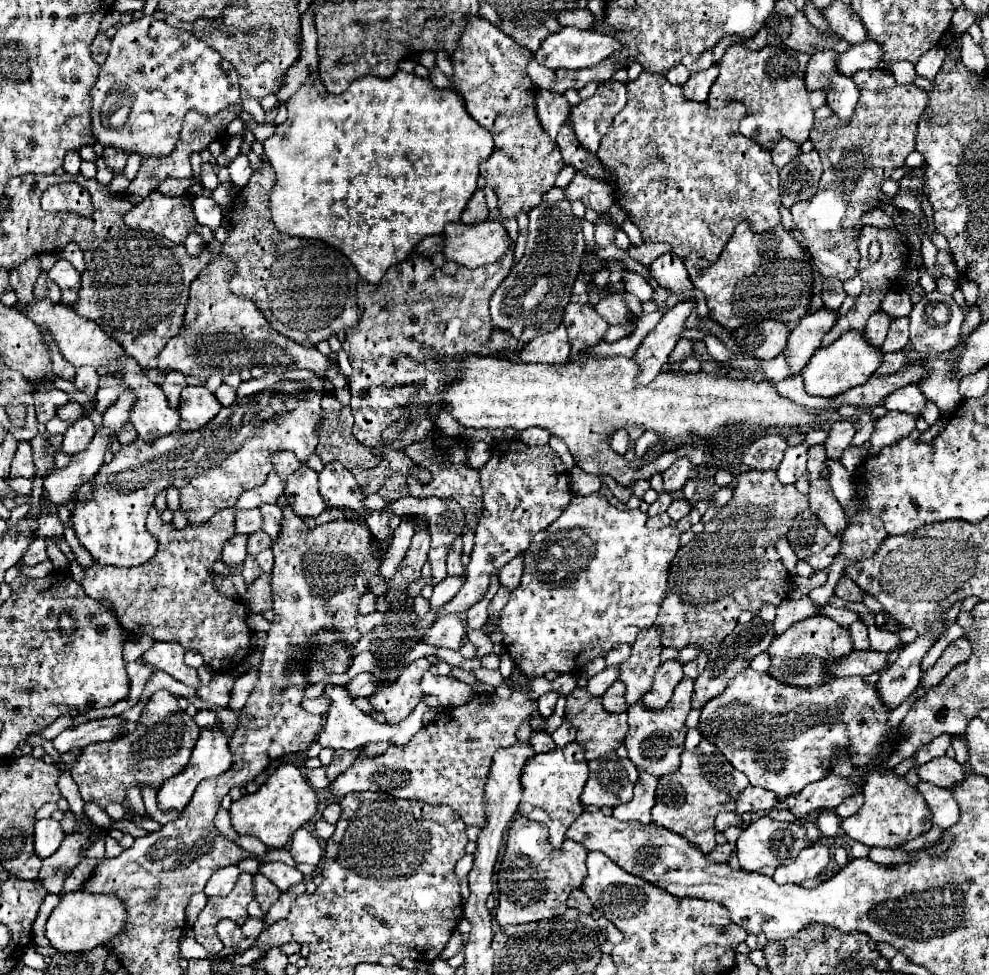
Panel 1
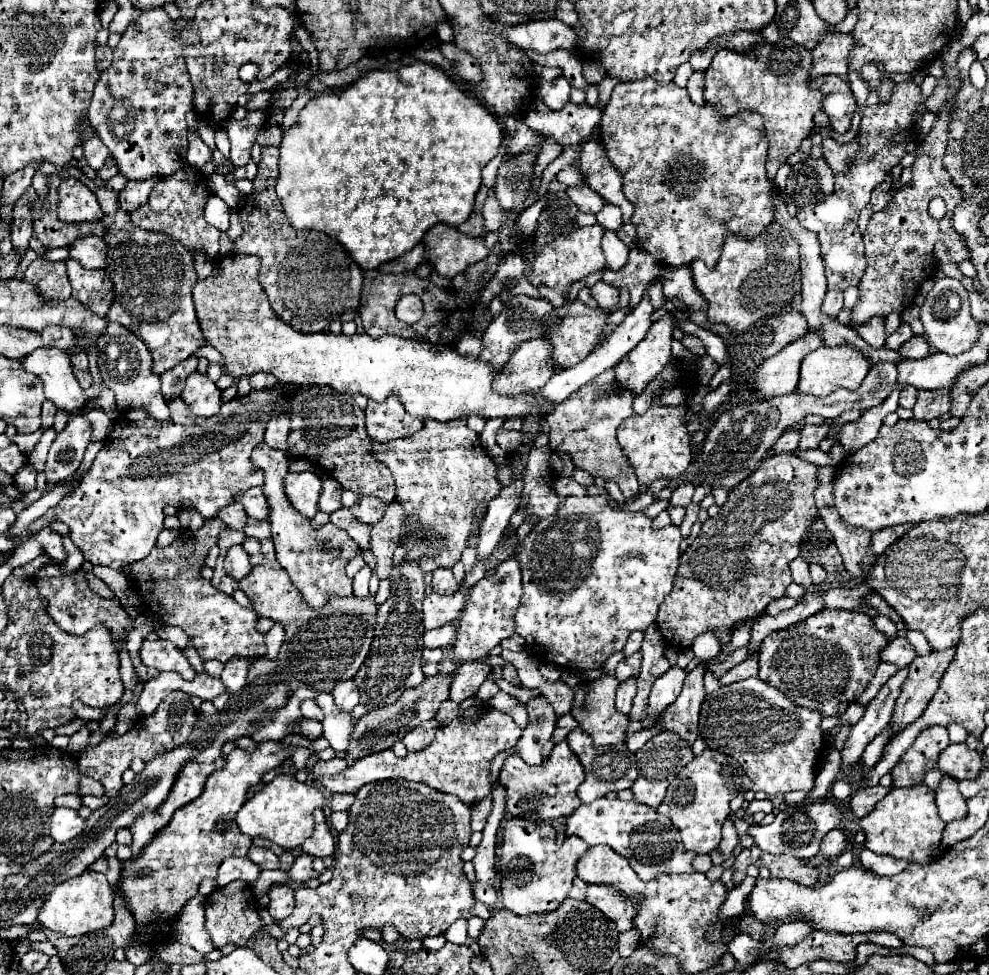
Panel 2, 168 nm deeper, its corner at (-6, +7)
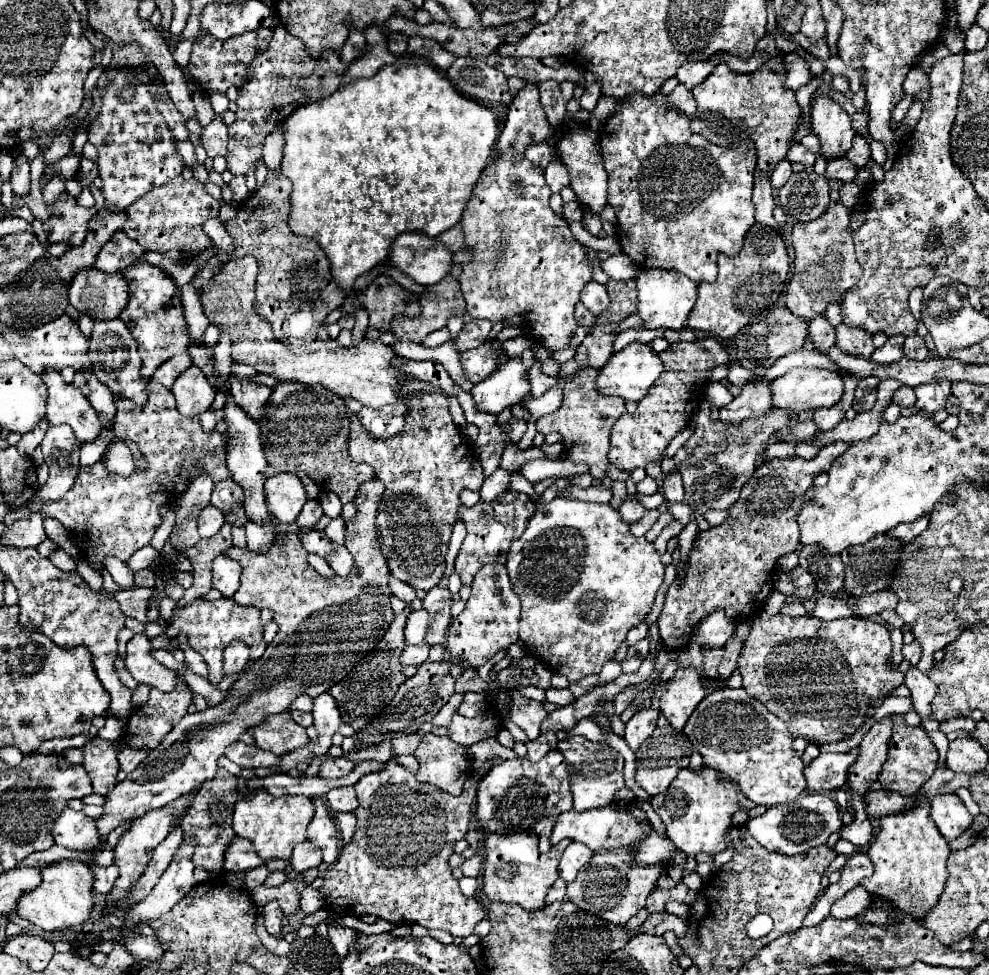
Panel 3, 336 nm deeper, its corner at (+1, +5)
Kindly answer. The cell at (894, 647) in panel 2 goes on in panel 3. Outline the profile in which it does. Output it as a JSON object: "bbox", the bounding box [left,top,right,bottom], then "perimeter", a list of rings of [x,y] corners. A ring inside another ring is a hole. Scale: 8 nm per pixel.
{"bbox":[902,641,920,665],"perimeter":[[[914,641],[914,643],[910,643],[910,645],[904,645],[904,647],[902,647],[902,655],[904,655],[904,659],[906,659],[910,665],[916,665],[916,663],[920,661],[920,647],[918,647],[918,643]]]}

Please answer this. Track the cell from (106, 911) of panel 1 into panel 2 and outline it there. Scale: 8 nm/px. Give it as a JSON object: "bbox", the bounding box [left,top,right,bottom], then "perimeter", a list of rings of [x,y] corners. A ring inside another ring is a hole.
{"bbox":[37,871,113,935],"perimeter":[[[85,871],[75,879],[67,879],[51,891],[51,895],[39,907],[37,923],[47,927],[49,931],[57,931],[63,935],[85,935],[89,931],[105,929],[113,921],[113,889],[107,883],[103,873]]]}

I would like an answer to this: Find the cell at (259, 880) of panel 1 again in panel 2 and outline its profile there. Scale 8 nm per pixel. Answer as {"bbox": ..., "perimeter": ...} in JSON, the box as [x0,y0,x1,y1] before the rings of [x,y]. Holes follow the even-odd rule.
{"bbox":[267,885,295,921],"perimeter":[[[275,885],[275,887],[271,887],[269,897],[271,897],[271,901],[269,901],[267,911],[271,913],[271,917],[275,921],[281,921],[281,919],[291,915],[295,899],[293,899],[293,889],[289,885]]]}

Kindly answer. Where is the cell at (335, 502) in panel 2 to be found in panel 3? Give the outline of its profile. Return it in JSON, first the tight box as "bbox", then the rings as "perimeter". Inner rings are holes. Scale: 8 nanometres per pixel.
{"bbox":[298,499,322,529],"perimeter":[[[310,499],[310,501],[306,501],[306,505],[304,505],[304,509],[302,509],[302,513],[300,513],[300,517],[298,517],[298,525],[300,527],[308,527],[308,529],[312,529],[316,523],[318,523],[318,519],[322,517],[322,507],[320,507],[320,501],[318,499]]]}

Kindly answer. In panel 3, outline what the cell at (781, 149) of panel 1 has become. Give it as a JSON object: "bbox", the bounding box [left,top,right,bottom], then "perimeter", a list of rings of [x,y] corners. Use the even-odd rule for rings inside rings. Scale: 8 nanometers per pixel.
{"bbox":[786,143,816,165],"perimeter":[[[794,143],[794,145],[790,147],[786,159],[788,159],[790,163],[804,163],[804,165],[806,165],[806,163],[808,163],[808,165],[814,165],[814,161],[816,161],[816,157],[814,157],[802,143]]]}

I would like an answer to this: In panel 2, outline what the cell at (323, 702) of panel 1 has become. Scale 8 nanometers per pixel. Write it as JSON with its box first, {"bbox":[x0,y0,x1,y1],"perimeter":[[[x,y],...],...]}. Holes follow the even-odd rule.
{"bbox":[301,699,323,721],"perimeter":[[[305,699],[305,701],[301,703],[301,713],[303,713],[303,717],[307,717],[307,719],[323,721],[323,711],[321,711],[321,707],[319,707],[313,699]]]}

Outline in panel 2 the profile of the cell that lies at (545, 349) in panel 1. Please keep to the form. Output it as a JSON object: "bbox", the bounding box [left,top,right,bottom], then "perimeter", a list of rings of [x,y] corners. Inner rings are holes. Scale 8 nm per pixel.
{"bbox":[493,339,553,395],"perimeter":[[[531,339],[523,345],[517,347],[517,351],[509,357],[509,361],[503,367],[503,373],[499,373],[499,377],[495,377],[493,381],[493,391],[499,395],[519,395],[519,393],[535,393],[539,391],[549,377],[553,375],[553,367],[551,361],[547,359],[547,355],[551,355],[551,341],[549,339]]]}

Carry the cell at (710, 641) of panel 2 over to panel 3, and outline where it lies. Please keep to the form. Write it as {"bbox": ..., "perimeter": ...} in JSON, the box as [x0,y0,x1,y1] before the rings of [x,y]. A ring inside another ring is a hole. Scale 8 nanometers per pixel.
{"bbox":[694,611,736,649],"perimeter":[[[714,611],[710,617],[704,619],[704,623],[696,627],[694,641],[700,647],[708,647],[708,649],[724,647],[724,643],[732,637],[734,629],[736,629],[734,619],[728,619],[724,611]]]}

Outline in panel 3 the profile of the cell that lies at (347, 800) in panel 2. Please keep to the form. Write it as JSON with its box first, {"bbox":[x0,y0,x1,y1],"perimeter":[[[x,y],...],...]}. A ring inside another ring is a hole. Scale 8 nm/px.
{"bbox":[326,787,358,813],"perimeter":[[[354,787],[332,789],[332,791],[326,795],[326,801],[328,801],[328,807],[330,807],[334,813],[354,811],[354,809],[358,807],[358,799],[356,799],[356,793],[354,793]]]}

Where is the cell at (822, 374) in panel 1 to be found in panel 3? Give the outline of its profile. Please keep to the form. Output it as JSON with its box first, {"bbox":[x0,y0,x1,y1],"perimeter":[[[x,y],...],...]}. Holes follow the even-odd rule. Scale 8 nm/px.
{"bbox":[772,369,844,413],"perimeter":[[[790,369],[782,377],[772,381],[772,397],[774,397],[774,407],[788,409],[792,413],[800,411],[816,411],[822,407],[832,407],[834,403],[840,401],[842,391],[844,391],[844,377],[838,371],[832,369]]]}

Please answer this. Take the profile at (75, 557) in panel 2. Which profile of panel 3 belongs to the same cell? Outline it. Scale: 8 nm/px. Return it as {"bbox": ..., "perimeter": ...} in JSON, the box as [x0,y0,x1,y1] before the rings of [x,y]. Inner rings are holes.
{"bbox":[76,559,103,592],"perimeter":[[[78,559],[78,561],[76,561],[76,571],[80,573],[81,577],[93,591],[98,592],[103,589],[102,574],[92,569],[88,563],[86,563],[86,559]]]}

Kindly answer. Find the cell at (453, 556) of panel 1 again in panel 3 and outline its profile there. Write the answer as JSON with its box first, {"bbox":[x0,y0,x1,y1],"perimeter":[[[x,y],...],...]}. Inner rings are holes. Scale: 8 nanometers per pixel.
{"bbox":[348,393,484,591],"perimeter":[[[422,393],[410,399],[402,433],[386,441],[372,439],[356,415],[352,411],[348,415],[350,457],[356,463],[372,465],[376,477],[386,485],[378,507],[376,529],[390,573],[414,589],[430,591],[440,583],[446,569],[448,541],[460,505],[458,495],[462,489],[480,491],[484,483],[476,449],[452,421],[446,395]]]}

